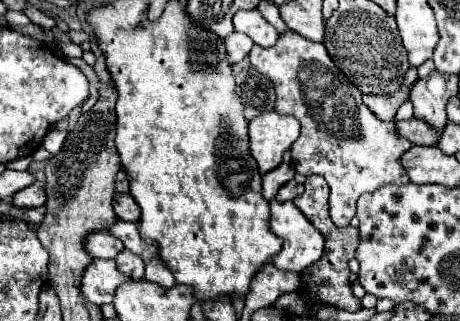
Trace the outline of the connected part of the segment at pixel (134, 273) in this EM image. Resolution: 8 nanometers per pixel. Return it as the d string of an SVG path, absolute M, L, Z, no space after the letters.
M122 250L114 258L114 262L116 262L116 268L120 268L120 272L124 272L128 278L132 278L132 280L142 280L144 278L144 262L136 254L132 254L128 250Z

